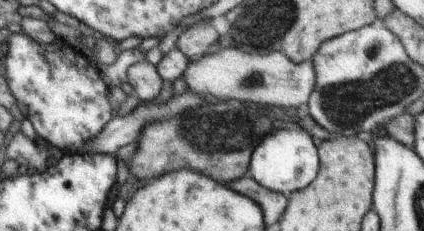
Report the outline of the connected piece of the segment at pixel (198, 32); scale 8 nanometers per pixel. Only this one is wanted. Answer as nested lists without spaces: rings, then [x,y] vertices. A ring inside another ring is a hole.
[[[209,18],[204,23],[197,22],[194,28],[183,31],[176,40],[177,50],[186,54],[190,60],[205,55],[208,46],[218,40],[218,32],[213,28],[212,20]]]

